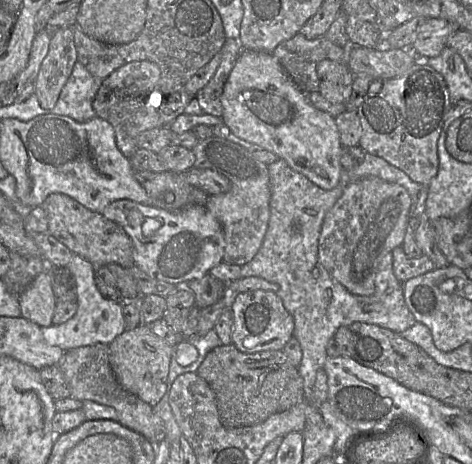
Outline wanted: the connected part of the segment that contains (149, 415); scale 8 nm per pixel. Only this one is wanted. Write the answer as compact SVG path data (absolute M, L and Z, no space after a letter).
M97 343L66 351L57 365L67 381L70 397L81 402L93 401L115 409L118 422L141 434L148 441L162 441L166 438L166 428L153 407L134 394L127 392L118 383L109 361L109 346Z

